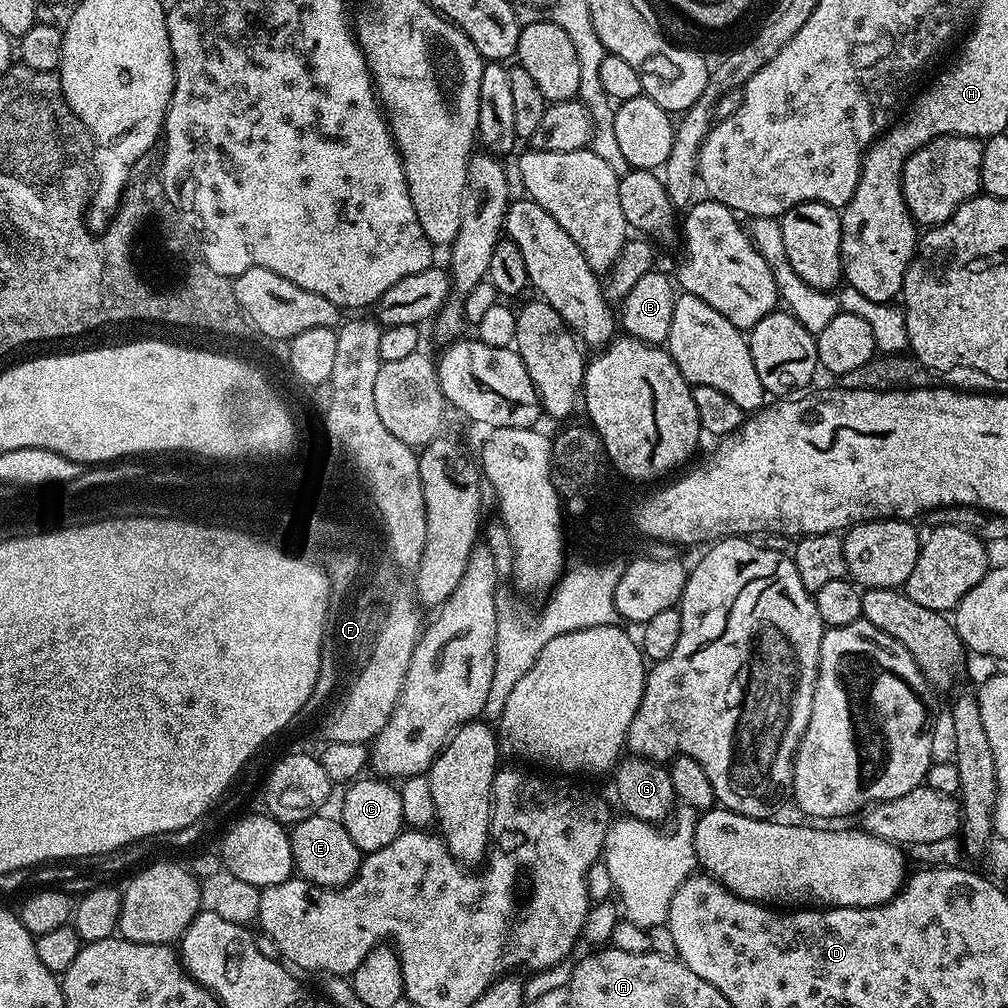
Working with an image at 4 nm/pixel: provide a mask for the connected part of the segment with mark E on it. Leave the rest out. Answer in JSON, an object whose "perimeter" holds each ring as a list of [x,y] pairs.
{"perimeter":[[[317,814],[291,825],[288,837],[292,862],[299,879],[309,880],[311,884],[317,884],[323,888],[341,888],[356,877],[362,854],[358,846],[354,846],[350,834],[346,834],[339,819],[335,815],[328,815]]]}

